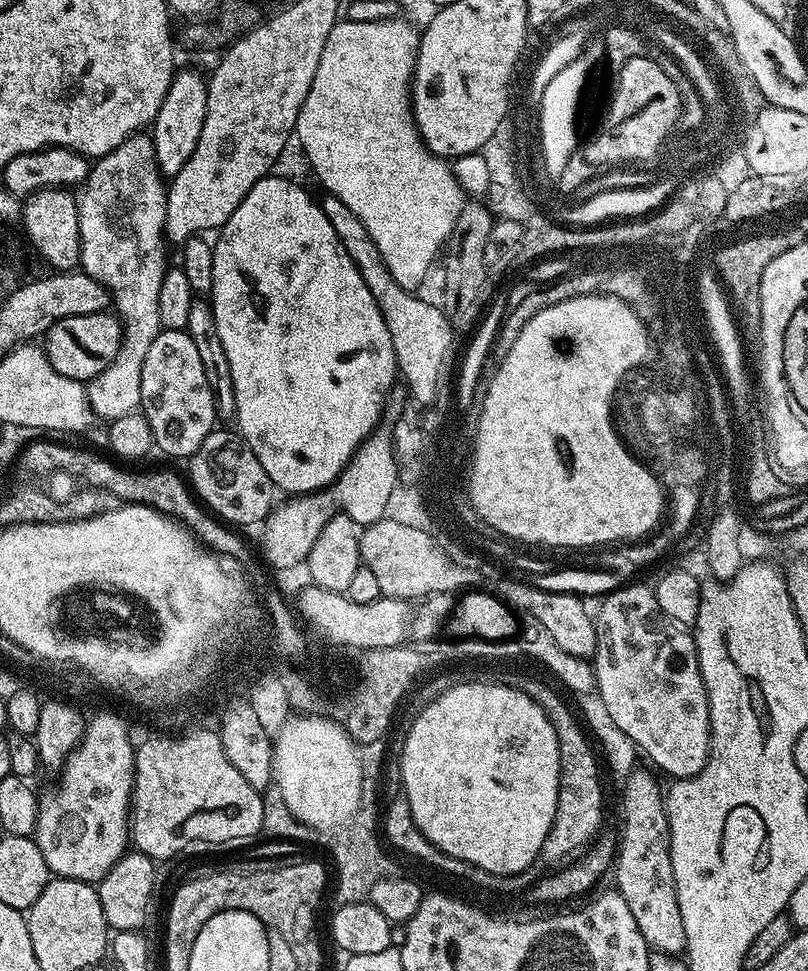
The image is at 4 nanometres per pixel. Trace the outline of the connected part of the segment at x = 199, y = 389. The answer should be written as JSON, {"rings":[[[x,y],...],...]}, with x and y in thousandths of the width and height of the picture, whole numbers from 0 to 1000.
{"rings":[[[200,340],[187,353],[176,376],[172,423],[181,435],[186,435],[189,458],[208,470],[238,471],[269,440],[265,406],[260,402],[260,393],[255,393],[250,369],[240,357],[240,348],[235,348],[231,340]]]}

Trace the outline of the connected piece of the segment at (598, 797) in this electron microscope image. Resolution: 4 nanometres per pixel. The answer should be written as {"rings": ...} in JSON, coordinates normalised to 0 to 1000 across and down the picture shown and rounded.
{"rings":[[[649,696],[645,700],[641,700],[641,706],[646,710],[650,715],[652,715],[656,719],[661,719],[661,723],[666,723],[666,727],[671,727],[671,731],[676,735],[676,739],[681,739],[681,744],[686,748],[686,752],[688,753],[688,759],[691,760],[691,768],[693,769],[693,808],[691,809],[691,830],[686,834],[686,847],[681,851],[681,859],[676,859],[676,867],[671,867],[671,871],[668,872],[668,878],[666,880],[666,884],[663,885],[661,894],[665,899],[668,900],[682,900],[686,898],[693,897],[696,894],[703,893],[704,890],[708,889],[709,886],[713,885],[714,882],[718,881],[719,877],[723,876],[724,873],[728,872],[729,869],[733,868],[734,865],[738,864],[739,861],[743,860],[745,854],[749,852],[748,849],[748,807],[743,804],[743,789],[745,793],[744,784],[740,782],[738,784],[738,779],[733,775],[733,770],[728,767],[730,765],[729,759],[725,757],[724,751],[720,749],[719,743],[715,740],[714,734],[709,732],[707,733],[703,730],[703,725],[697,721],[696,718],[692,717],[691,714],[687,713],[686,710],[682,709],[678,704],[672,704],[668,700],[662,700],[658,696]]]}

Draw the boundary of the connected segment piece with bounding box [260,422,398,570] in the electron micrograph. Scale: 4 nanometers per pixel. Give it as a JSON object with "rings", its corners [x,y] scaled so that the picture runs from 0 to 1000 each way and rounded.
{"rings":[[[473,435],[462,442],[459,448],[454,450],[442,461],[438,470],[438,484],[427,486],[428,490],[423,492],[423,496],[417,493],[413,495],[416,503],[396,504],[396,511],[390,507],[366,509],[355,512],[351,519],[343,518],[327,537],[324,547],[324,571],[328,577],[337,583],[347,587],[356,587],[371,582],[380,576],[384,563],[389,560],[394,551],[397,550],[399,544],[403,542],[403,538],[416,530],[428,530],[442,540],[442,543],[452,544],[463,540],[475,532],[479,516],[485,504],[493,494],[493,478],[489,474],[488,455],[486,455],[486,438],[480,435]]]}

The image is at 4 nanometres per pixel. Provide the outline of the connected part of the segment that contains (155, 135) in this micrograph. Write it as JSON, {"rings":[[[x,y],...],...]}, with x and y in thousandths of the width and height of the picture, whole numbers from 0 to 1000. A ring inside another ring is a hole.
{"rings":[[[233,70],[224,74],[222,71],[214,77],[210,93],[205,93],[205,101],[200,101],[200,109],[186,129],[193,170],[204,183],[218,181],[220,175],[225,175],[225,171],[235,167],[235,159],[240,159],[240,150],[245,150],[245,142],[250,138],[250,126],[255,126],[257,84],[246,73]]]}

